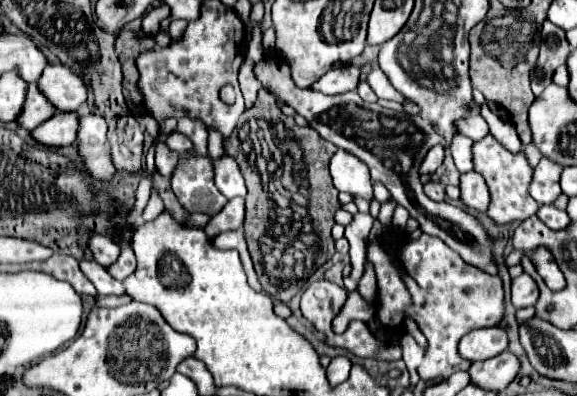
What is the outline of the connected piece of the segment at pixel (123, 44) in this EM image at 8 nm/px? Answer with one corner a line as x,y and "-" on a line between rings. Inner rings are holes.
121,31
119,39
117,39
117,53
119,59
123,63
123,73
125,73
125,97
127,101
135,107
135,111
139,107
143,107
143,99
139,95
137,89
137,81
139,81
139,71
135,67
135,55
149,51
156,46
151,38
141,39
135,31

